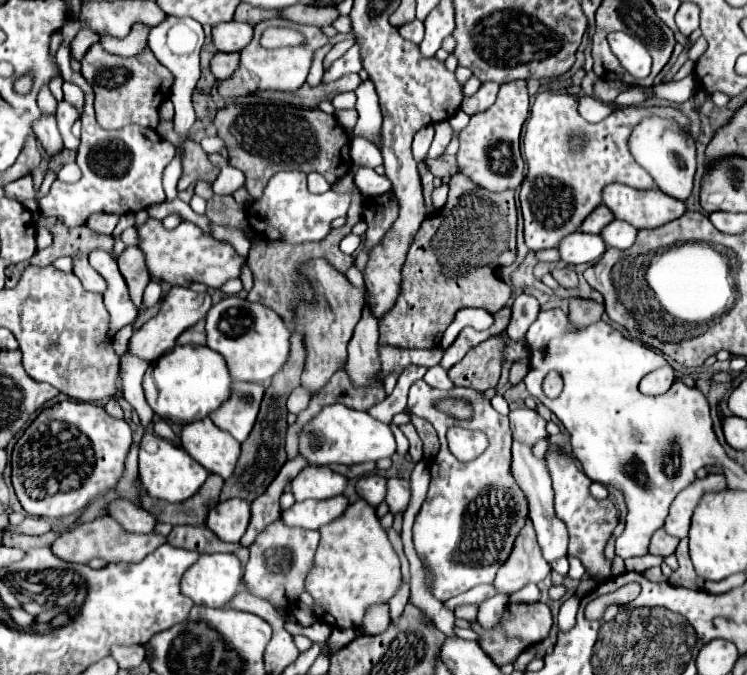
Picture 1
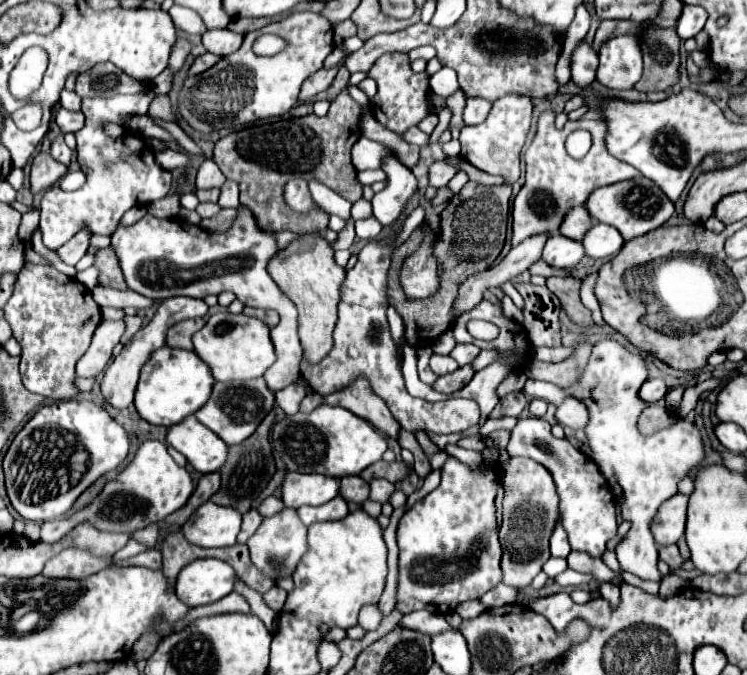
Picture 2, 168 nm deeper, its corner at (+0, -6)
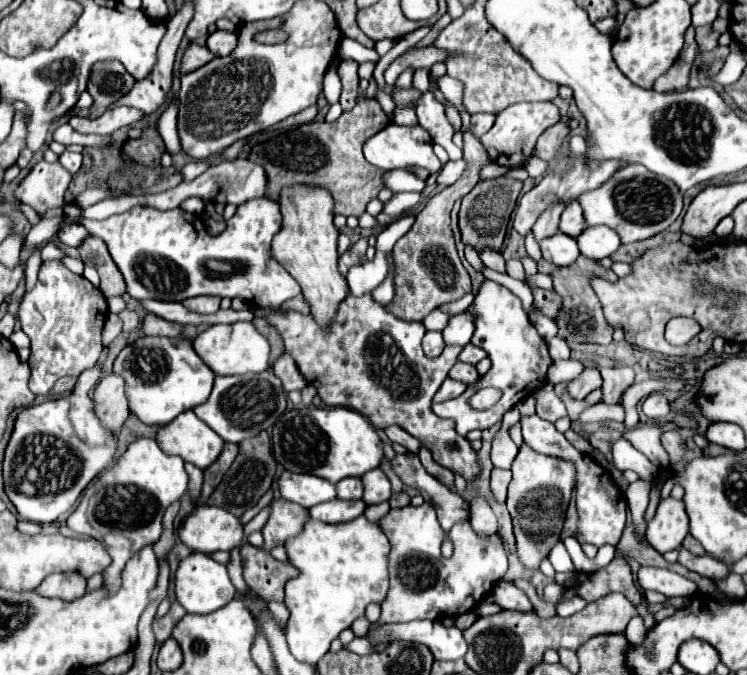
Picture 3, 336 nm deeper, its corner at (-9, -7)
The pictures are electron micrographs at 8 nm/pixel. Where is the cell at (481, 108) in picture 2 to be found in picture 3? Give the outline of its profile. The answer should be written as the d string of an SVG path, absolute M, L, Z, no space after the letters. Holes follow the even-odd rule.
M473 114L471 116L471 132L475 138L481 138L495 122L493 114Z

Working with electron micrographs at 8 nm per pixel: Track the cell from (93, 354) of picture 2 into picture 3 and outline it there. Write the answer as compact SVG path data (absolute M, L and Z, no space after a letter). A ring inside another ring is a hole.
M97 364L77 378L69 396L25 408L17 414L3 456L3 484L19 518L37 524L55 522L73 508L83 488L111 464L117 450L117 438L107 434L97 422L89 396L91 388L99 382L99 374L101 366ZM21 486L31 492L23 492Z

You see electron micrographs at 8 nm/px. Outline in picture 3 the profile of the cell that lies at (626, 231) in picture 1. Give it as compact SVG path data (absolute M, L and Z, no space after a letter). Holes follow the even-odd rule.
M593 226L593 228L585 228L577 236L577 244L583 256L601 260L611 256L621 246L621 240L617 238L617 232L609 230L607 226Z

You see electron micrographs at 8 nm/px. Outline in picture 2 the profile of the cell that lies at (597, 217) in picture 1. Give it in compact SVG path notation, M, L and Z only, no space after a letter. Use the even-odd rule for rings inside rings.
M576 207L572 209L572 213L568 213L568 217L564 219L564 225L560 229L560 233L568 239L574 239L574 241L582 241L584 235L588 233L588 229L594 225L590 213L586 207Z

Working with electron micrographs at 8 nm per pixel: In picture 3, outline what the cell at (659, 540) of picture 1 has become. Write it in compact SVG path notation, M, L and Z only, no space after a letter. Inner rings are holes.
M681 548L681 552L679 552L679 564L683 564L685 568L689 568L705 578L711 578L711 580L725 580L729 576L729 568L723 562L719 562L707 554L695 556L685 548Z

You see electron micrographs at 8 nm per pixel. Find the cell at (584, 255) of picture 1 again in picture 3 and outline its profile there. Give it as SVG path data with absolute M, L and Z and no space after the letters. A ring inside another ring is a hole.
M561 232L545 238L539 242L539 248L541 248L541 254L545 260L553 262L555 266L569 266L577 260L577 256L581 254L577 250L577 242L575 238L569 238Z

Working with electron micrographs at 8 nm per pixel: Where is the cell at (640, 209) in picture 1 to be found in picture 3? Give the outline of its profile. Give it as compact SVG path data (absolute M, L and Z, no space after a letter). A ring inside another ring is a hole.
M627 164L619 168L607 182L591 192L583 192L577 202L583 208L587 226L605 224L615 230L623 244L645 240L669 228L683 210L683 196L679 188L663 176L649 172L641 164Z

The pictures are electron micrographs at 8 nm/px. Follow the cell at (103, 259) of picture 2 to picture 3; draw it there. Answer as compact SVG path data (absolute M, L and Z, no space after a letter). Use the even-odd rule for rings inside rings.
M89 234L81 244L79 244L79 256L85 264L95 266L95 270L99 272L101 280L123 280L121 272L117 270L115 262L111 260L107 246L101 238Z

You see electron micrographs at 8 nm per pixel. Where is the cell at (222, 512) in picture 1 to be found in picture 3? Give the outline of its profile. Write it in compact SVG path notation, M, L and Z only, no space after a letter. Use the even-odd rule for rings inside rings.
M197 506L177 530L181 542L195 552L231 550L243 538L239 518L217 506Z

